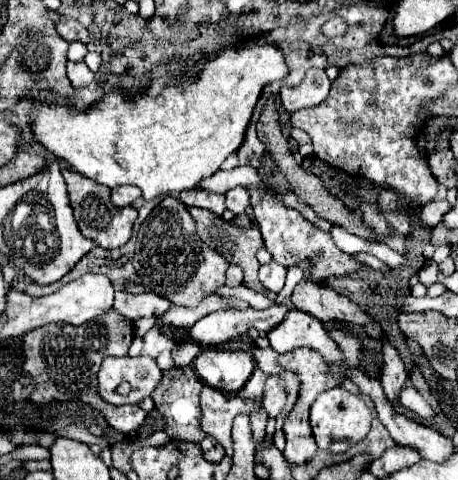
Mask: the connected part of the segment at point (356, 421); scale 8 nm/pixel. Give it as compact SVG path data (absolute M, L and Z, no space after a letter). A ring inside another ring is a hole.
M333 387L329 391L323 391L315 399L315 403L311 405L311 419L309 421L311 421L313 437L315 437L321 451L343 453L369 433L371 413L367 409L367 405L357 395L353 395L341 387Z

